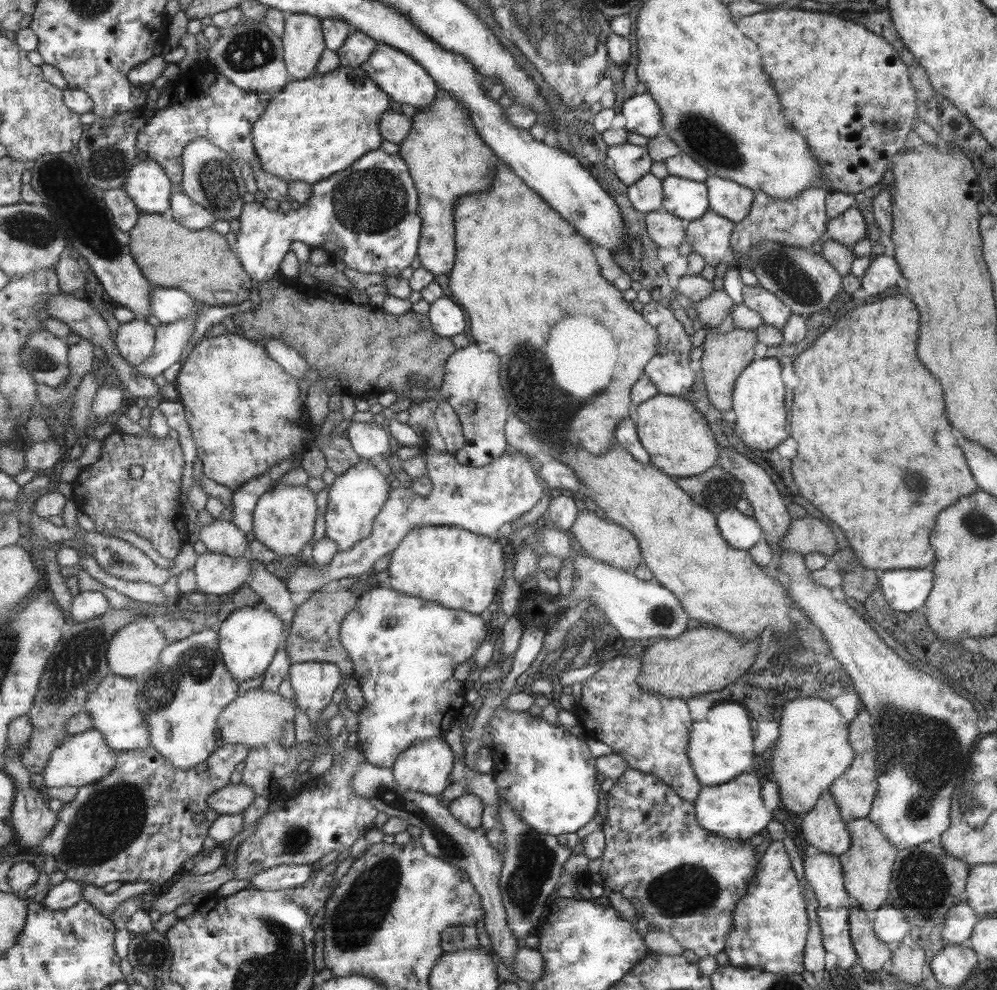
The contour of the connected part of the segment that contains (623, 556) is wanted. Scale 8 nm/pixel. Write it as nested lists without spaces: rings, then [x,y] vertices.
[[[578,511],[573,524],[568,532],[575,538],[579,548],[586,555],[597,559],[599,562],[607,563],[619,570],[632,572],[635,567],[642,562],[641,548],[638,541],[625,527],[609,522],[603,515],[597,511]]]

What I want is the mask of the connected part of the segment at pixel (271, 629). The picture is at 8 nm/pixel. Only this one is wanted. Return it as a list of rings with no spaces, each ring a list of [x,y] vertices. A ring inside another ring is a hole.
[[[259,602],[254,606],[235,608],[218,628],[218,646],[227,670],[237,684],[261,676],[281,645],[284,634],[282,620],[268,606]]]

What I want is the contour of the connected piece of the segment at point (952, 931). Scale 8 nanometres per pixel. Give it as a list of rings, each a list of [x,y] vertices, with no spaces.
[[[964,901],[947,910],[940,932],[943,943],[964,944],[971,936],[977,914]]]

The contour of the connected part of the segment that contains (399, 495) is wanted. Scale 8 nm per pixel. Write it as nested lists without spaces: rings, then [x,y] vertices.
[[[422,447],[425,458],[425,471],[429,480],[431,480],[432,489],[426,496],[417,495],[416,498],[407,498],[404,496],[405,488],[399,486],[391,489],[391,496],[385,500],[381,510],[377,516],[373,518],[373,526],[371,526],[371,534],[367,538],[356,542],[351,549],[338,552],[329,561],[329,564],[314,564],[315,567],[301,563],[289,573],[289,577],[285,583],[287,590],[292,592],[312,592],[317,591],[323,584],[339,578],[359,577],[367,571],[371,570],[371,566],[375,560],[379,560],[381,556],[390,554],[392,550],[397,548],[401,539],[414,528],[421,526],[455,526],[463,530],[470,530],[473,534],[487,534],[492,536],[495,532],[501,533],[505,531],[507,526],[524,512],[531,510],[539,499],[546,493],[546,487],[540,479],[535,476],[533,467],[528,458],[524,454],[516,452],[514,454],[502,454],[501,457],[491,461],[481,467],[470,467],[459,464],[452,454],[447,452],[439,452],[433,448]]]

